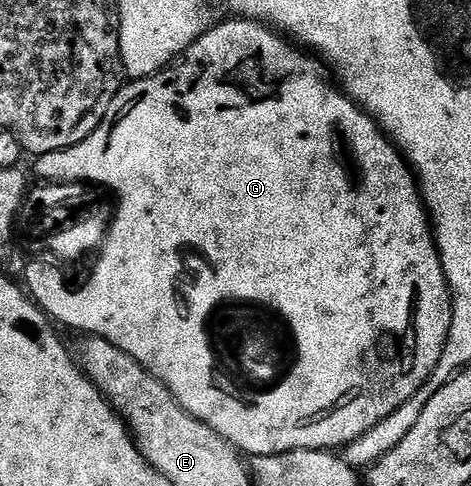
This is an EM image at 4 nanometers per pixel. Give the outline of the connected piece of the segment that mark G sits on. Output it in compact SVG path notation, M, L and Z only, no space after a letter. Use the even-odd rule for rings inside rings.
M235 16L233 20L222 21L219 25L218 22L211 24L205 33L201 33L186 48L181 57L163 69L161 73L154 73L150 77L140 77L123 84L112 99L104 119L98 124L96 131L92 131L92 135L88 135L88 139L67 149L43 153L35 160L38 162L35 163L34 169L43 177L41 179L43 182L62 183L66 188L66 205L62 205L62 209L54 209L54 213L50 213L50 221L46 221L46 229L50 229L50 241L46 241L46 253L42 253L42 257L31 256L29 258L24 274L24 288L34 304L40 306L46 312L47 317L57 322L59 326L67 325L70 329L79 329L82 335L102 337L108 343L120 347L120 351L132 355L132 359L136 359L136 363L144 366L153 377L160 379L160 383L164 383L164 387L168 387L168 391L172 391L174 398L182 404L187 412L201 423L212 427L212 430L218 432L243 454L256 458L287 453L293 449L338 451L350 445L360 435L364 435L364 431L376 427L376 423L388 419L388 415L392 415L392 411L396 411L396 407L408 403L408 399L412 399L419 387L432 375L432 371L440 363L440 355L444 351L448 331L452 327L450 288L446 282L444 267L440 263L438 245L434 242L434 230L426 212L426 204L422 202L422 190L418 188L418 178L414 176L409 161L399 153L397 145L383 133L366 110L360 108L352 97L346 96L333 80L328 79L323 66L309 52L303 51L297 44L287 40L279 30L264 25L261 21L252 21L239 16ZM78 176L86 176L86 181L90 181L90 193L82 193L82 185L78 185ZM94 181L98 181L98 185L108 183L112 199L109 197L102 201L102 197L98 197L98 193L94 193ZM66 233L74 233L74 237L78 237L78 245L97 246L98 256L93 267L94 282L79 281L79 279L66 281L66 277L78 278L83 273L81 269L74 269L74 273L70 273L70 265L66 265L66 261L70 261L70 249L66 249L66 245L62 245L62 241L66 241Z

